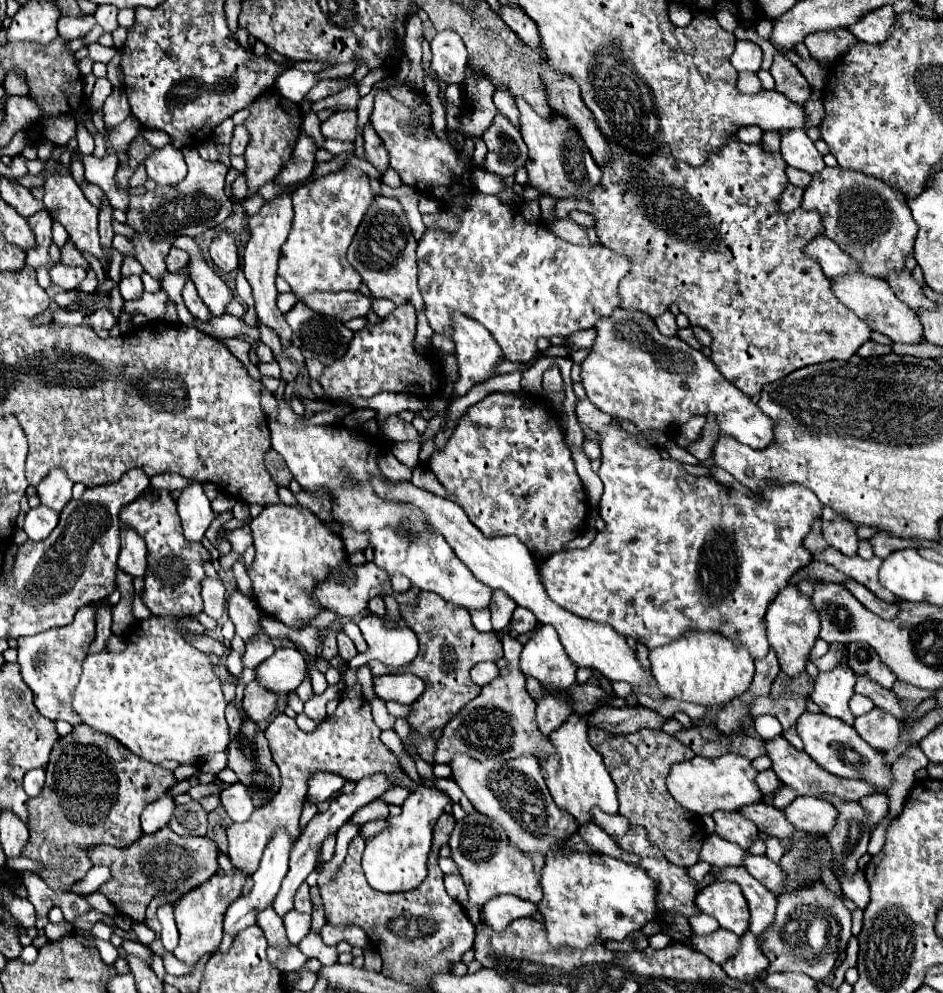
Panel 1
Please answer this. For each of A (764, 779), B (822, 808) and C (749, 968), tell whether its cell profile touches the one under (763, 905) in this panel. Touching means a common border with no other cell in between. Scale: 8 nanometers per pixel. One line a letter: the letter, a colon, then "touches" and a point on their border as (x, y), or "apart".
A: apart
B: apart
C: touches (755, 937)

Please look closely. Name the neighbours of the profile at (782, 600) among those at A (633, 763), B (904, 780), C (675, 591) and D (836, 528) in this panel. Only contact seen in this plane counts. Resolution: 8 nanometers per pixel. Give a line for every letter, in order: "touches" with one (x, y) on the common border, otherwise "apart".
A: apart
B: apart
C: touches (765, 613)
D: apart

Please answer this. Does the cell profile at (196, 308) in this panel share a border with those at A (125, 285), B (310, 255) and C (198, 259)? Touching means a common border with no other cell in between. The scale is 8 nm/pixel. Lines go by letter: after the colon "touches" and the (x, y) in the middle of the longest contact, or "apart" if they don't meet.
A: apart
B: apart
C: touches (200, 296)

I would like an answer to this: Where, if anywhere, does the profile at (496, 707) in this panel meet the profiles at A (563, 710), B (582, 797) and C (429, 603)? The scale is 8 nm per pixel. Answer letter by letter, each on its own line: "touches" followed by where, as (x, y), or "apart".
A: touches (536, 722)
B: touches (550, 745)
C: touches (463, 707)

